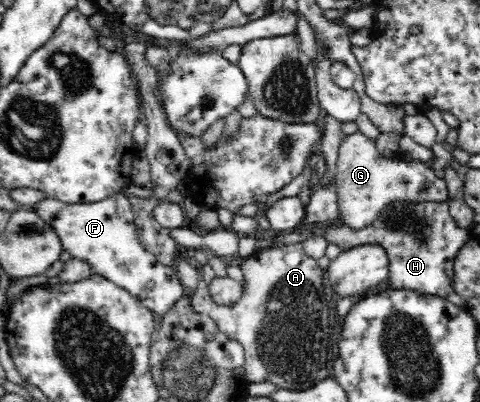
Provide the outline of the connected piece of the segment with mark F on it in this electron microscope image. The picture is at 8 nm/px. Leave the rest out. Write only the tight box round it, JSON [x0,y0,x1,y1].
[32,192,184,320]

